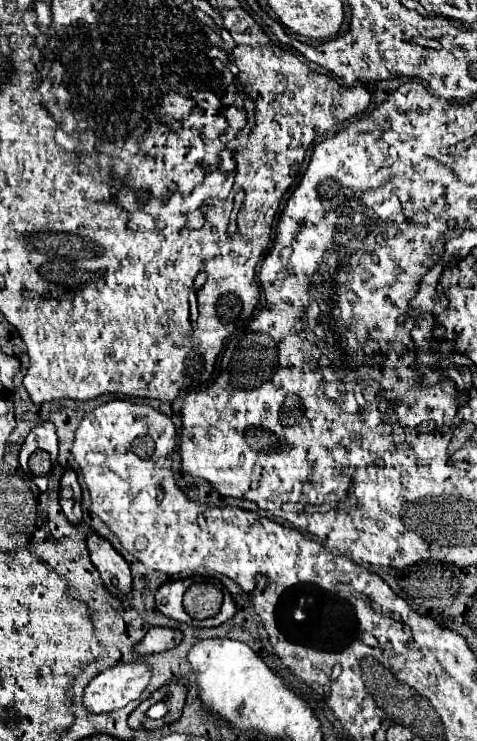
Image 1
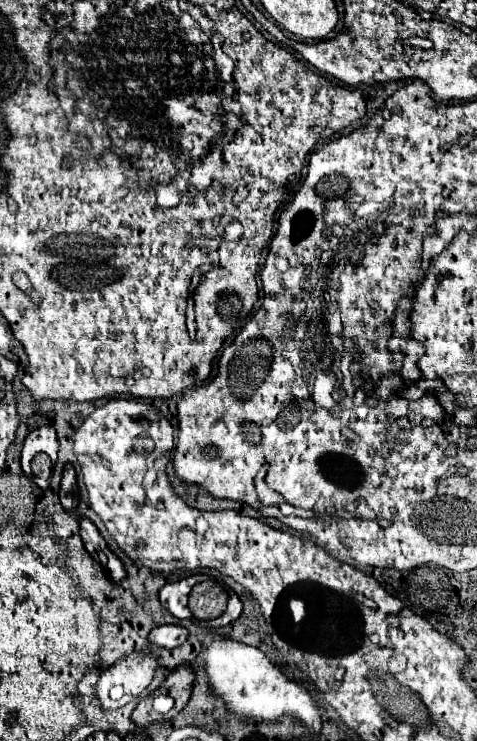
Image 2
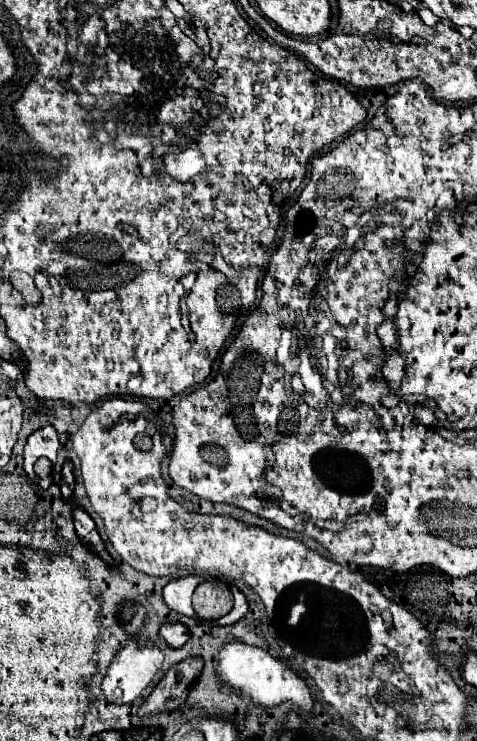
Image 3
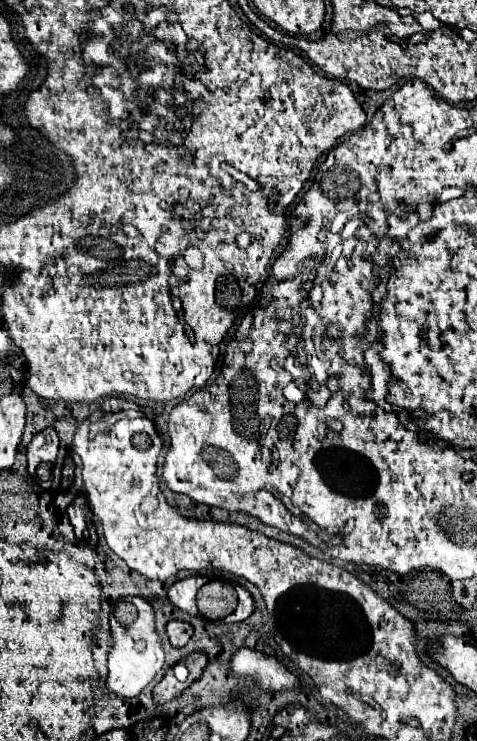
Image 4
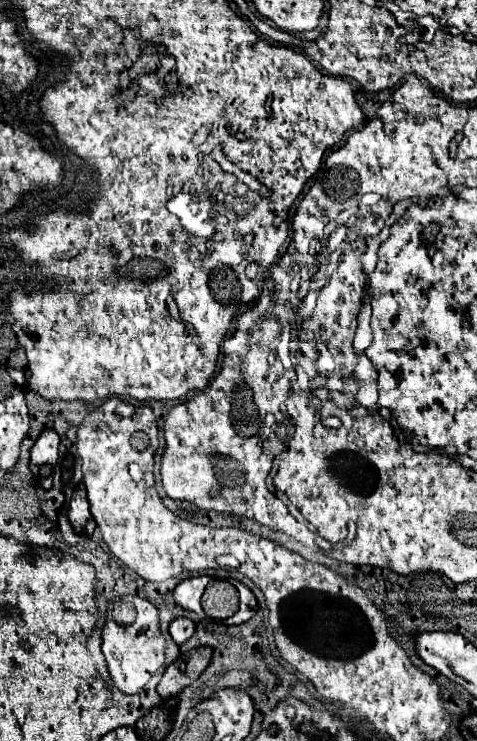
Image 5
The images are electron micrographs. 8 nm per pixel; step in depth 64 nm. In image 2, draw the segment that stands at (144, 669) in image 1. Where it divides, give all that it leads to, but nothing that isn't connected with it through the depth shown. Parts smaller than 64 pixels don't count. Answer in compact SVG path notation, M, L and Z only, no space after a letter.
M130 654L102 672L96 694L104 708L120 708L136 700L142 690L152 682L158 660L148 654Z

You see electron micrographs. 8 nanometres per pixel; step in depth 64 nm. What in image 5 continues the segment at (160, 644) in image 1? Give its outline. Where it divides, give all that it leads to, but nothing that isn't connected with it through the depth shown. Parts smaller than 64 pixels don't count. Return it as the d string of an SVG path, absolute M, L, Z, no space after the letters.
M176 618L170 624L170 636L174 638L176 644L186 642L194 634L194 630L196 630L196 624L190 618Z

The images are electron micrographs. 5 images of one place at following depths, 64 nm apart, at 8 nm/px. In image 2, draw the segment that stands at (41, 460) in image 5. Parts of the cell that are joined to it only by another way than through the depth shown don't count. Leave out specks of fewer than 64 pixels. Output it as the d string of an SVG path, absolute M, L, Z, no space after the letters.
M40 426L26 436L22 446L22 470L26 476L32 476L30 462L40 452L46 452L48 456L52 456L52 460L56 460L58 440L56 440L56 430L52 426Z

